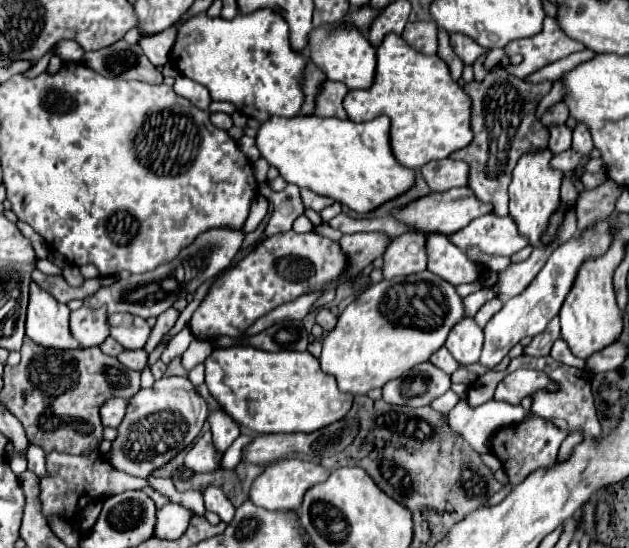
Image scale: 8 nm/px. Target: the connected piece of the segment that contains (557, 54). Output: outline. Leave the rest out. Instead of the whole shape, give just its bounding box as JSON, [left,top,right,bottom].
[504,17,584,79]

